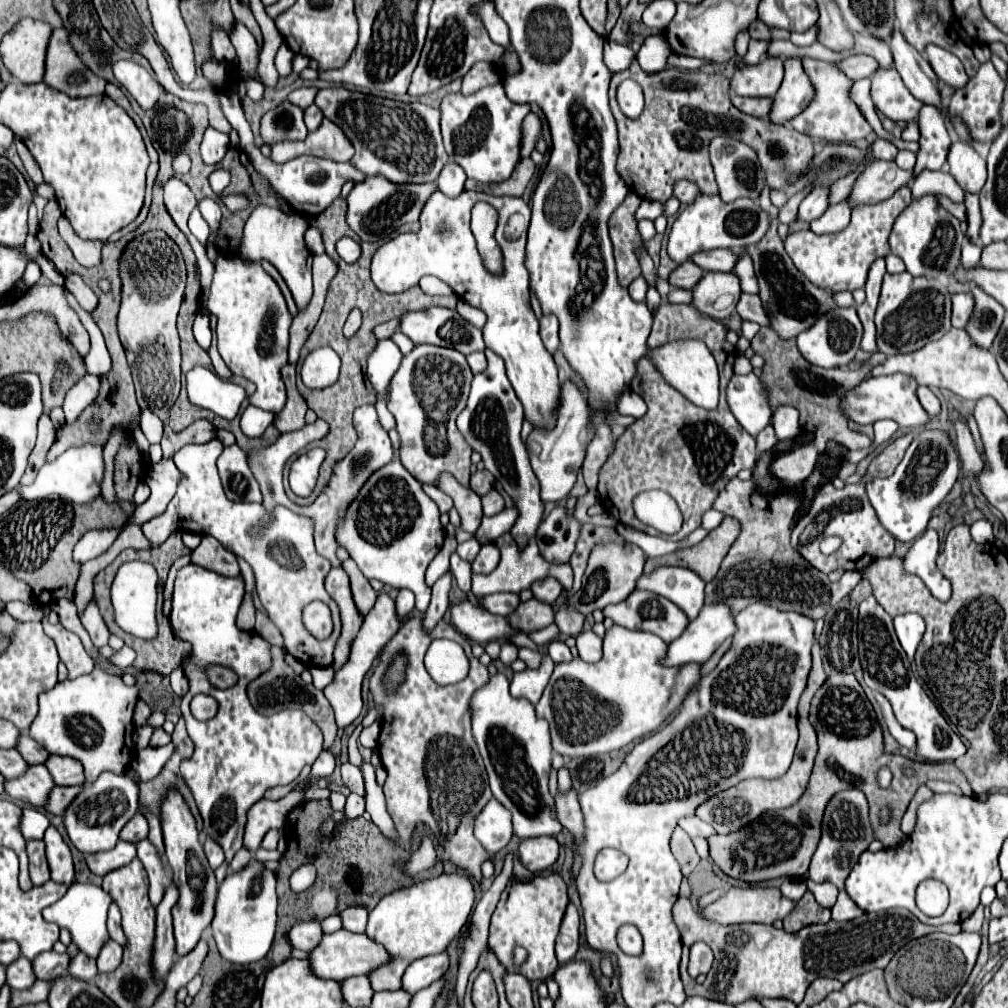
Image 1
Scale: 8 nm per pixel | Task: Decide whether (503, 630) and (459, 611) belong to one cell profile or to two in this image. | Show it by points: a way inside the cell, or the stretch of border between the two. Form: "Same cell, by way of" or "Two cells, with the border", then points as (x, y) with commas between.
Same cell, by way of (500, 631), (469, 621)

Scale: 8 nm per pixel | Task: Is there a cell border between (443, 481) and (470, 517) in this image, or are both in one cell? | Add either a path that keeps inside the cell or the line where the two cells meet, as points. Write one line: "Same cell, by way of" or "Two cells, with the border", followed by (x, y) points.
Same cell, by way of (465, 509)

